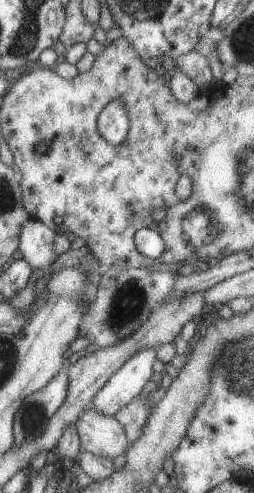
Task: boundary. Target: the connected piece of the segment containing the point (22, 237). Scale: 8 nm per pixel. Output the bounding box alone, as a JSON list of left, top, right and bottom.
[17,218,55,272]

